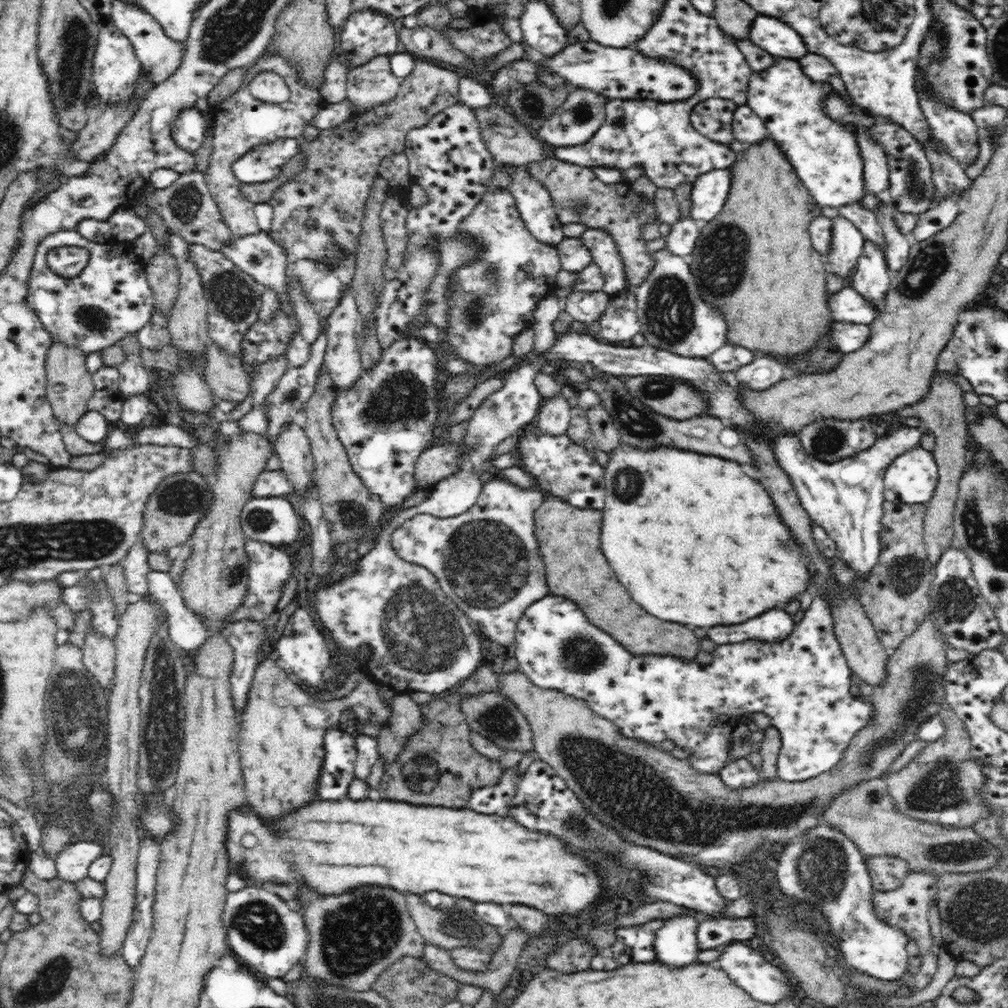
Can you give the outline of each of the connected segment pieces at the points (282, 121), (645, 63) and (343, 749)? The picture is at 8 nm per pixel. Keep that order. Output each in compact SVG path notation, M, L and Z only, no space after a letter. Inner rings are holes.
M262 55L246 72L241 87L236 93L228 95L215 106L210 117L213 128L213 146L208 159L207 167L203 170L207 187L220 210L221 219L228 231L236 237L257 234L260 231L253 211L254 204L242 191L241 182L232 170L232 164L259 144L264 144L276 139L295 138L302 136L304 128L326 106L318 89L308 88L297 79L297 72L281 56ZM262 72L272 72L281 76L288 85L290 96L286 102L270 104L260 102L251 96L248 90L254 77Z
M583 36L572 40L554 56L542 56L552 72L568 79L573 87L594 90L612 100L656 100L672 102L688 100L696 94L696 80L684 72L678 63L668 64L668 59L648 60L632 47L614 48L600 46Z
M337 727L326 734L324 747L324 767L318 797L332 801L345 796L348 786L355 780L357 747L355 738Z

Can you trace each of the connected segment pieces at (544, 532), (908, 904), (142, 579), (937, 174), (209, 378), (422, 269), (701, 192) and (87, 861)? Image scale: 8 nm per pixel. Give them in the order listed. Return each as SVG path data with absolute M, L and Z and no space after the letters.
M546 498L534 517L535 531L540 540L539 551L546 564L548 586L554 594L566 596L580 604L580 610L604 632L612 632L616 640L636 655L666 655L694 660L702 650L700 638L682 624L656 620L644 612L616 580L606 556L600 552L602 511L572 507L566 501Z
M910 871L907 874L902 886L893 891L875 891L874 905L876 905L876 915L880 919L890 923L893 927L904 929L908 933L910 940L918 944L921 963L918 973L913 976L914 985L917 989L924 989L930 985L936 970L938 970L938 949L934 948L934 937L932 937L931 924L928 920L928 911L935 904L937 893L937 877L932 872Z
M140 542L135 544L125 556L123 573L127 582L127 591L132 594L143 595L147 593L146 575L151 569L146 563L146 550Z
M932 134L923 144L924 152L931 162L932 182L938 189L938 198L942 200L950 191L966 194L971 187L972 179L964 172L960 161L948 151L942 140Z
M211 343L205 349L205 382L218 400L228 400L234 405L251 396L249 379L241 358L223 352Z
M451 104L436 113L425 125L410 130L406 134L403 153L407 156L413 182L422 188L427 202L413 208L408 214L411 244L405 257L407 264L401 269L398 279L385 283L380 297L376 331L381 349L400 340L405 326L414 317L420 316L424 292L438 266L436 256L440 256L440 252L436 248L436 239L456 236L461 221L483 200L490 178L500 165L488 151L476 111L466 104Z
M731 167L700 175L691 190L691 217L694 220L707 221L716 218L728 200L730 186L732 186Z
M92 840L70 844L55 860L57 878L72 883L84 880L92 862L106 853L98 842Z

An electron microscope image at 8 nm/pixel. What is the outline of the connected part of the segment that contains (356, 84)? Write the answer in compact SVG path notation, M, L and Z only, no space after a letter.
M377 56L366 64L347 72L346 98L352 101L354 112L391 101L400 90L401 81L390 69L387 56Z

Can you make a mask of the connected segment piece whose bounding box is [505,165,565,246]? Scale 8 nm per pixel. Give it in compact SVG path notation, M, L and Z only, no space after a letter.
M507 165L505 172L509 176L507 188L529 232L538 241L557 246L565 235L548 189L528 171L528 166Z

